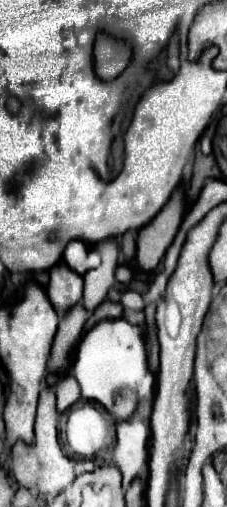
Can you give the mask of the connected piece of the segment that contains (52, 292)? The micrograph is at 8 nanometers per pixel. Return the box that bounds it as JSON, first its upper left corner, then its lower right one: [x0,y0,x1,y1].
[47,266,83,314]

